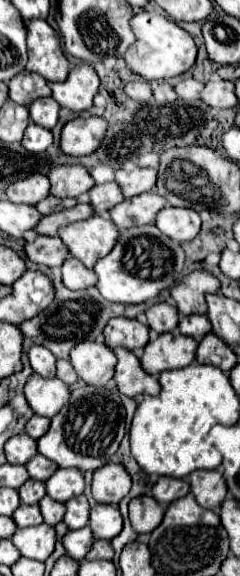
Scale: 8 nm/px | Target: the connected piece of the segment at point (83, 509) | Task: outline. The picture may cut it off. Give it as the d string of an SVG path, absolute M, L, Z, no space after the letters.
M79 495L79 497L73 497L71 501L65 503L67 511L65 511L65 525L69 529L81 529L87 525L89 521L89 503L87 503L87 497L85 495Z

